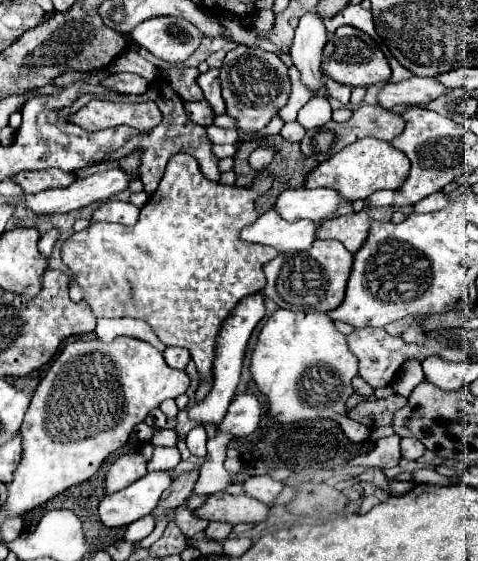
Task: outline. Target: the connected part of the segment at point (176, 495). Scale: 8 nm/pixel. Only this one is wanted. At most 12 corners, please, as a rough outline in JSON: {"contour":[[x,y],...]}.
{"contour":[[198,469],[176,477],[162,493],[156,517],[174,511],[192,493]]}

